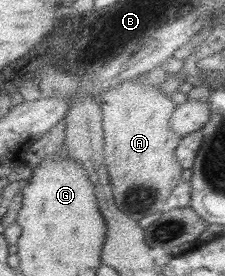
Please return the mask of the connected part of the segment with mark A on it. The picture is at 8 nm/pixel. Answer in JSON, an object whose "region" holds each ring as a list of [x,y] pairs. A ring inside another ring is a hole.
{"region":[[[146,73],[104,89],[96,98],[101,108],[103,128],[103,163],[113,191],[116,208],[126,217],[139,221],[141,218],[167,211],[166,200],[174,186],[180,182],[181,166],[175,157],[175,148],[181,136],[169,127],[169,118],[177,107],[174,101],[163,93],[160,85],[146,85]]]}

